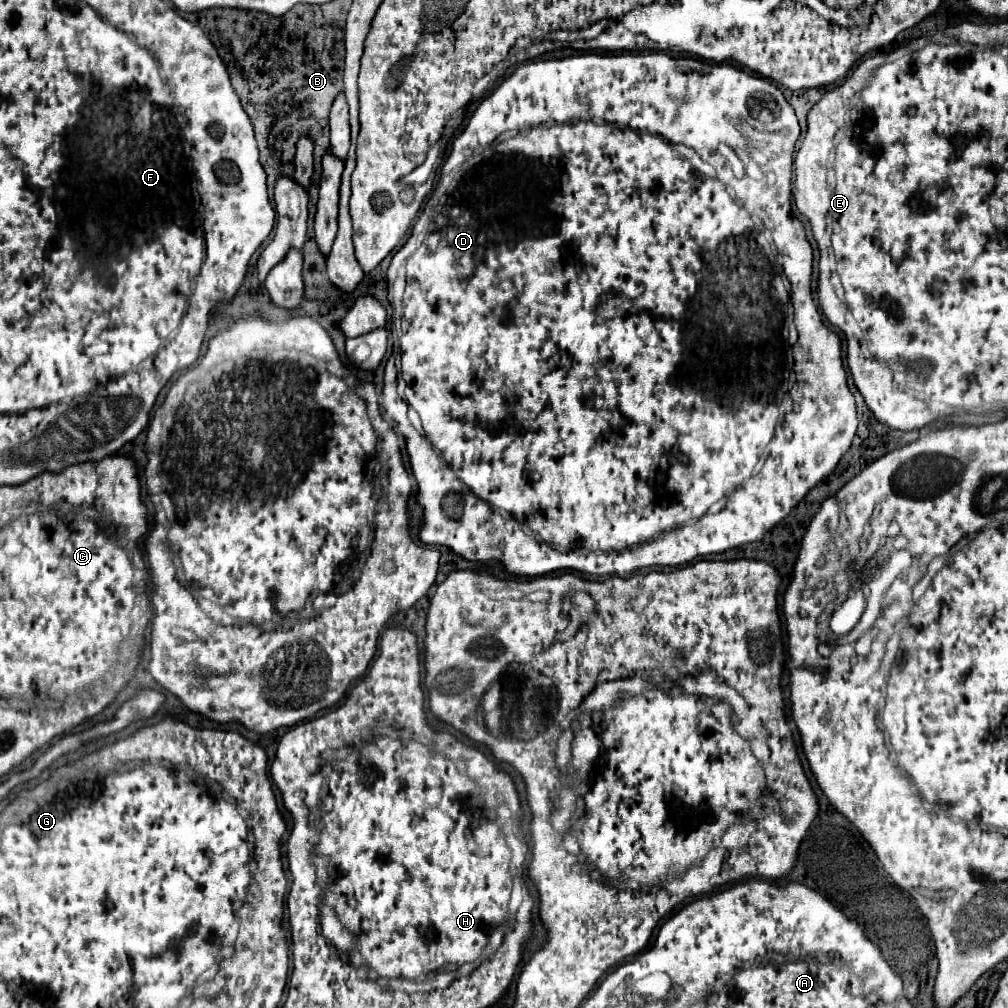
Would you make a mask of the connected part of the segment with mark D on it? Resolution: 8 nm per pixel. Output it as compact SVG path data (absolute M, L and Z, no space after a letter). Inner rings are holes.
M591 52L563 60L531 62L517 68L489 98L485 98L479 104L465 130L455 138L451 146L451 156L445 162L445 170L449 170L459 165L455 164L457 160L453 160L453 156L463 156L459 172L449 176L449 182L439 186L429 198L431 206L427 218L429 230L423 244L417 250L415 244L405 244L403 248L399 248L387 270L388 300L392 307L392 316L400 317L399 351L403 380L407 382L405 398L419 412L427 440L447 460L445 462L439 456L439 452L435 452L435 448L431 448L431 444L427 444L427 440L421 438L421 434L415 432L415 428L411 426L407 402L397 394L397 370L389 360L384 367L381 398L385 412L401 426L407 438L411 470L419 482L417 502L423 506L425 512L425 526L419 534L421 542L447 546L467 560L505 562L507 572L519 576L533 578L533 576L545 576L553 570L567 568L597 576L615 574L625 578L625 572L633 572L639 568L681 566L697 556L719 554L729 548L739 548L743 544L761 540L767 532L771 532L779 522L783 522L791 514L791 510L807 496L807 492L813 486L817 486L823 478L827 478L835 470L837 462L851 448L851 440L857 432L857 412L855 412L855 398L849 392L847 374L841 360L841 340L835 332L831 332L823 324L823 318L813 302L813 290L811 290L813 248L807 240L803 222L791 214L791 166L799 132L801 128L793 108L787 104L785 96L771 80L735 68L733 64L717 64L695 58L671 58L669 54L657 54L657 52L651 54ZM759 92L769 94L777 104L777 112L769 122L763 122L753 114L753 110L757 110L759 106L755 102L755 94ZM675 146L693 148L701 156L701 160L705 160L715 168L715 178L703 176L699 170L695 170L691 162L683 158ZM737 286L749 292L739 292L739 306L733 308L733 302L737 302ZM791 368L795 370L797 382L789 390L789 406L785 406L785 414L781 416L781 410L777 410L779 408L777 392L781 384L781 396L785 400ZM489 504L507 510L515 520L511 518L507 520L501 514L493 512ZM671 514L677 514L677 526L681 524L679 528L671 524ZM517 520L521 524L527 524L527 528L537 532L543 540L539 540L539 536L535 536L533 532L527 534Z

